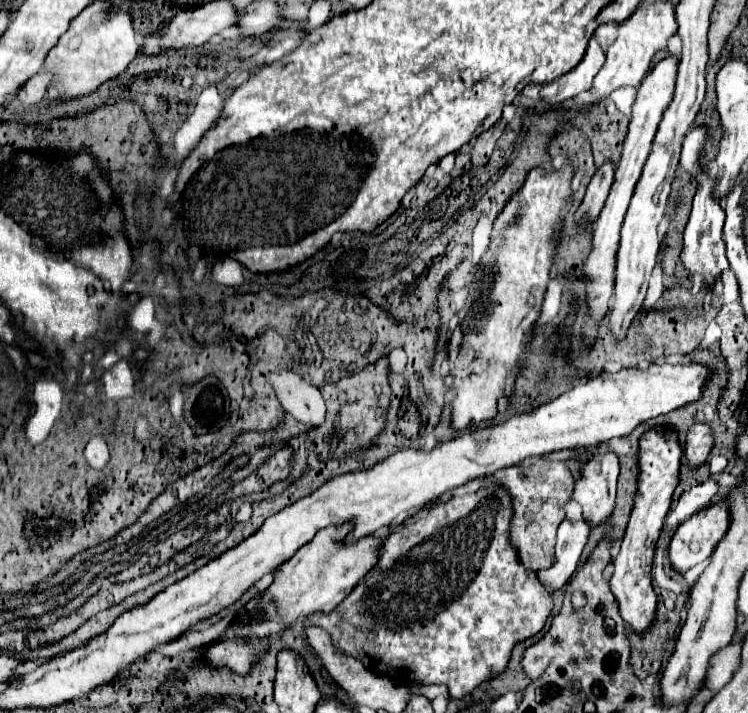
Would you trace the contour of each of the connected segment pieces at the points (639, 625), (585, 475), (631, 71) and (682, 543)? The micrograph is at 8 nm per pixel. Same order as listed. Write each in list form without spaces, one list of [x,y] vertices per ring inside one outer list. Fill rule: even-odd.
[[[650,429],[640,439],[640,479],[638,493],[634,499],[634,509],[620,545],[620,553],[612,559],[614,575],[610,579],[610,589],[618,599],[622,619],[638,633],[646,631],[656,613],[656,593],[652,589],[650,565],[656,549],[656,541],[660,537],[664,517],[672,503],[672,493],[678,485],[678,469],[680,469],[682,449],[678,445],[678,435],[674,431],[658,431]]]
[[[598,449],[582,467],[582,475],[576,481],[574,501],[580,503],[584,517],[592,527],[610,517],[616,499],[616,479],[620,461],[616,453]]]
[[[660,1],[660,3],[646,5],[640,11],[636,11],[632,17],[628,17],[624,23],[620,23],[618,25],[618,37],[606,53],[606,63],[602,65],[598,75],[594,77],[592,101],[584,107],[584,111],[592,109],[594,105],[608,99],[610,93],[616,91],[618,87],[628,87],[628,85],[638,87],[642,83],[650,63],[652,63],[654,53],[660,51],[660,49],[666,49],[666,41],[676,31],[678,31],[678,23],[676,23],[674,7],[672,7],[670,1]]]
[[[728,503],[708,505],[684,521],[670,543],[670,561],[680,573],[708,559],[730,527]]]

